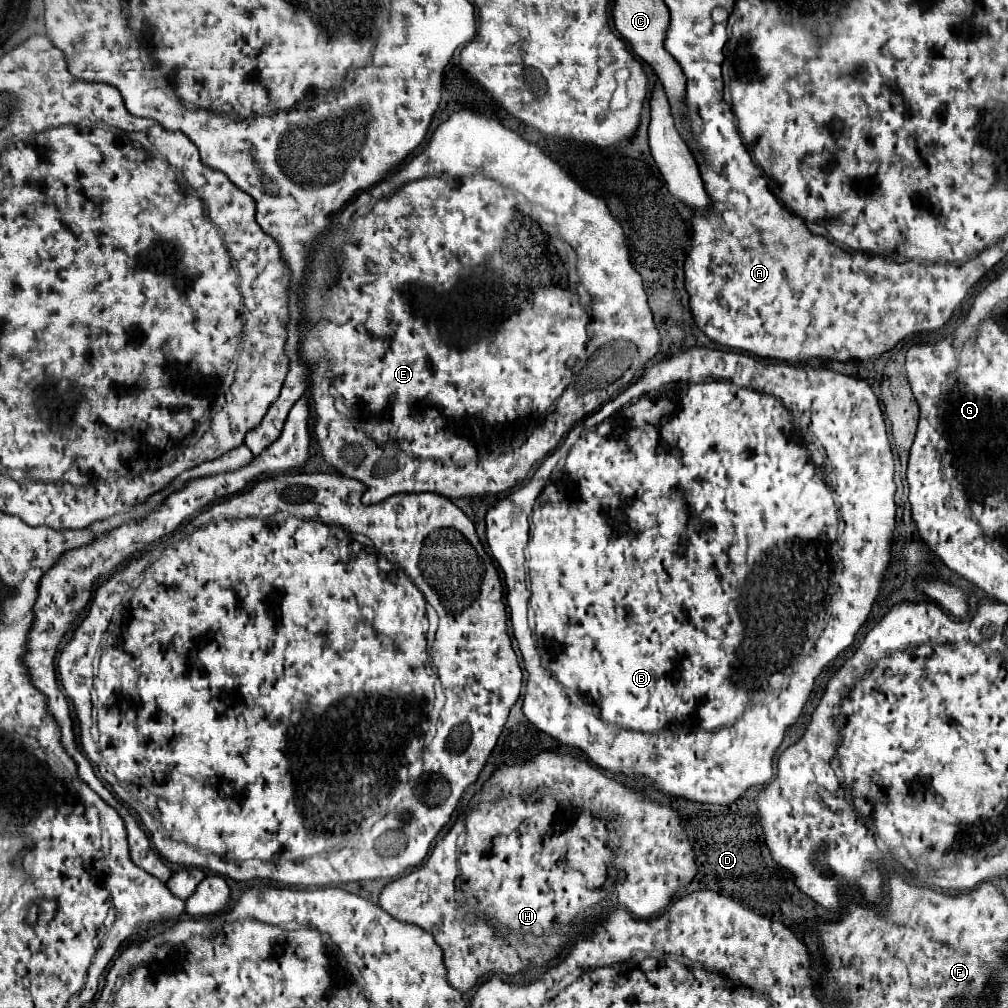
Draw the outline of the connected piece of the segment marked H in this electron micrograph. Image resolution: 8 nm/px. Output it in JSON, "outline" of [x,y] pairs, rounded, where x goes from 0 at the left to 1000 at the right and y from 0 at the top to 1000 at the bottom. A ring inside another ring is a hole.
{"outline":[[[539,745],[539,747],[535,747],[529,755],[524,754],[518,759],[498,759],[491,765],[488,772],[480,778],[478,783],[470,789],[464,802],[466,805],[462,808],[461,818],[459,818],[457,814],[451,816],[451,818],[447,820],[447,824],[445,824],[439,832],[436,832],[436,834],[432,836],[432,840],[430,840],[426,852],[424,852],[418,860],[414,860],[414,864],[408,864],[406,868],[388,874],[388,876],[382,878],[380,884],[376,886],[376,898],[378,898],[380,904],[384,904],[388,910],[392,910],[392,912],[396,912],[396,914],[412,916],[412,918],[416,918],[418,922],[422,922],[424,926],[430,928],[432,936],[434,936],[434,938],[439,941],[439,945],[441,945],[441,959],[443,959],[445,977],[447,977],[449,981],[457,983],[457,985],[463,985],[465,981],[469,981],[469,979],[475,975],[475,971],[477,971],[479,967],[483,967],[483,965],[513,967],[513,965],[517,965],[517,963],[521,963],[521,961],[525,961],[525,959],[533,959],[533,957],[537,957],[537,955],[544,957],[554,949],[555,944],[558,942],[557,939],[552,938],[563,938],[565,937],[564,934],[568,933],[565,928],[571,926],[569,924],[571,921],[570,919],[573,919],[571,913],[573,913],[574,908],[579,907],[584,900],[590,900],[591,898],[591,902],[595,903],[595,905],[591,906],[591,912],[599,905],[604,905],[612,901],[622,901],[630,910],[634,910],[633,912],[642,912],[642,910],[646,910],[646,908],[654,908],[656,904],[660,904],[662,898],[666,896],[666,892],[670,890],[670,886],[672,886],[674,882],[682,880],[682,878],[689,872],[689,868],[691,868],[689,844],[688,844],[688,838],[686,838],[686,834],[682,832],[682,826],[680,826],[680,822],[678,822],[678,818],[676,818],[674,807],[672,807],[668,801],[662,801],[662,799],[656,799],[656,797],[648,797],[648,795],[644,793],[644,789],[640,787],[638,781],[622,781],[622,779],[618,779],[618,777],[614,777],[614,775],[610,775],[610,773],[604,773],[602,769],[598,769],[594,763],[586,761],[586,759],[584,759],[580,753],[576,753],[576,751],[568,751],[568,749],[564,751],[564,749],[557,749],[557,747],[551,747],[551,745]],[[537,779],[551,781],[551,783],[559,785],[559,788],[554,784],[542,780],[537,781]],[[525,781],[534,781],[534,783],[528,787],[511,785],[511,787],[507,787],[506,789],[506,783],[525,783]],[[614,809],[616,809],[616,822],[614,822],[614,824],[604,824],[612,822],[610,822],[606,816],[601,816],[600,813],[596,813],[608,811],[608,813],[612,814]],[[459,824],[461,824],[461,829],[460,831],[458,830],[456,836],[453,838],[455,828],[457,828]],[[616,834],[618,841],[618,856],[622,856],[622,860],[616,864],[616,874],[614,874],[614,868],[612,864],[610,864],[610,860],[608,860],[608,854],[611,849],[611,843],[616,839]],[[601,895],[605,895],[605,901],[600,904],[598,901],[600,901]],[[473,906],[481,908],[481,910],[491,918],[492,922],[495,920],[503,923],[503,926],[497,930],[495,934],[505,934],[505,939],[493,939],[493,924],[491,924],[491,920],[489,920],[489,918],[483,918],[481,912],[479,912],[477,908],[473,908]]]}

